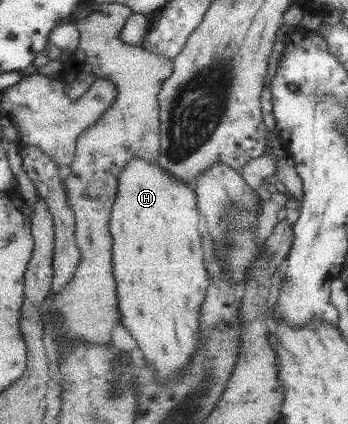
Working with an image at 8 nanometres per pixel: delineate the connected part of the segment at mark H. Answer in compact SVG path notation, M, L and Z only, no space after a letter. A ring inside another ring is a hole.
M131 158L118 175L117 191L107 227L111 236L111 266L116 282L119 323L136 341L135 352L154 369L155 378L161 380L169 380L182 367L186 367L200 343L198 312L208 286L208 276L204 272L200 236L196 230L197 211L192 186L171 176L155 161Z

